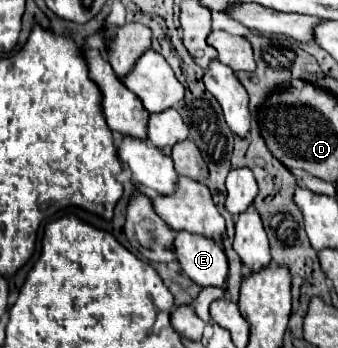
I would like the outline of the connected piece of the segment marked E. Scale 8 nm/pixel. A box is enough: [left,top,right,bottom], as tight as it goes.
[174,231,228,287]

